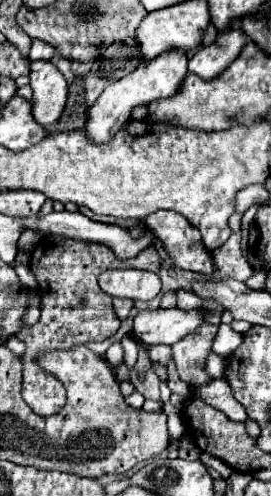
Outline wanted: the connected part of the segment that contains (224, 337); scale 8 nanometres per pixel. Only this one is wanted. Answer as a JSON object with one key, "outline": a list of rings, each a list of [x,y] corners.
{"outline":[[[220,324],[220,330],[218,330],[216,340],[214,340],[214,346],[212,346],[214,352],[220,354],[220,356],[228,356],[240,344],[242,344],[242,334],[240,332],[234,332],[232,326],[228,326],[228,324]]]}

